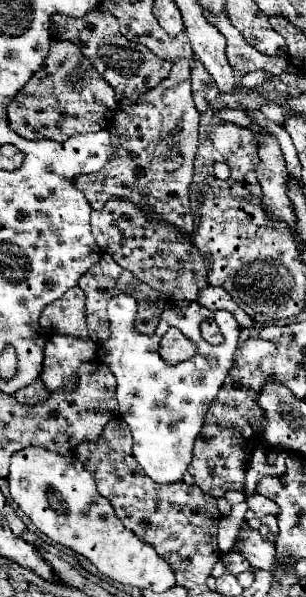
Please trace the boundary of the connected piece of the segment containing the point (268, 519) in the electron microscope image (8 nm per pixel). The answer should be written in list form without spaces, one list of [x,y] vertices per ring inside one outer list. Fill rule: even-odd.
[[[269,515],[261,519],[260,534],[270,542],[274,543],[278,533],[276,517]],[[270,531],[270,533],[268,533]]]

